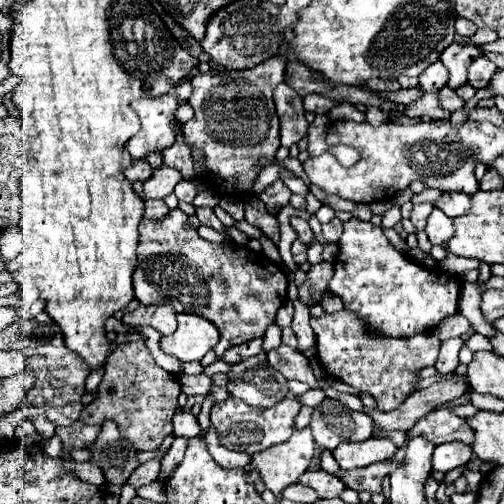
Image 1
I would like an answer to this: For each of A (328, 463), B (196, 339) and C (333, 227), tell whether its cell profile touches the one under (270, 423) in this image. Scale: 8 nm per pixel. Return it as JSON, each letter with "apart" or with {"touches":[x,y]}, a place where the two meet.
{"A":"apart","B":"apart","C":"apart"}

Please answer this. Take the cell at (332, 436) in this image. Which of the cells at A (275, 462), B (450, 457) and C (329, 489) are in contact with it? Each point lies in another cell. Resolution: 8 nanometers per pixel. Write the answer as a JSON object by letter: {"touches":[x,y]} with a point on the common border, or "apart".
{"A":{"touches":[312,437]},"B":"apart","C":"apart"}

